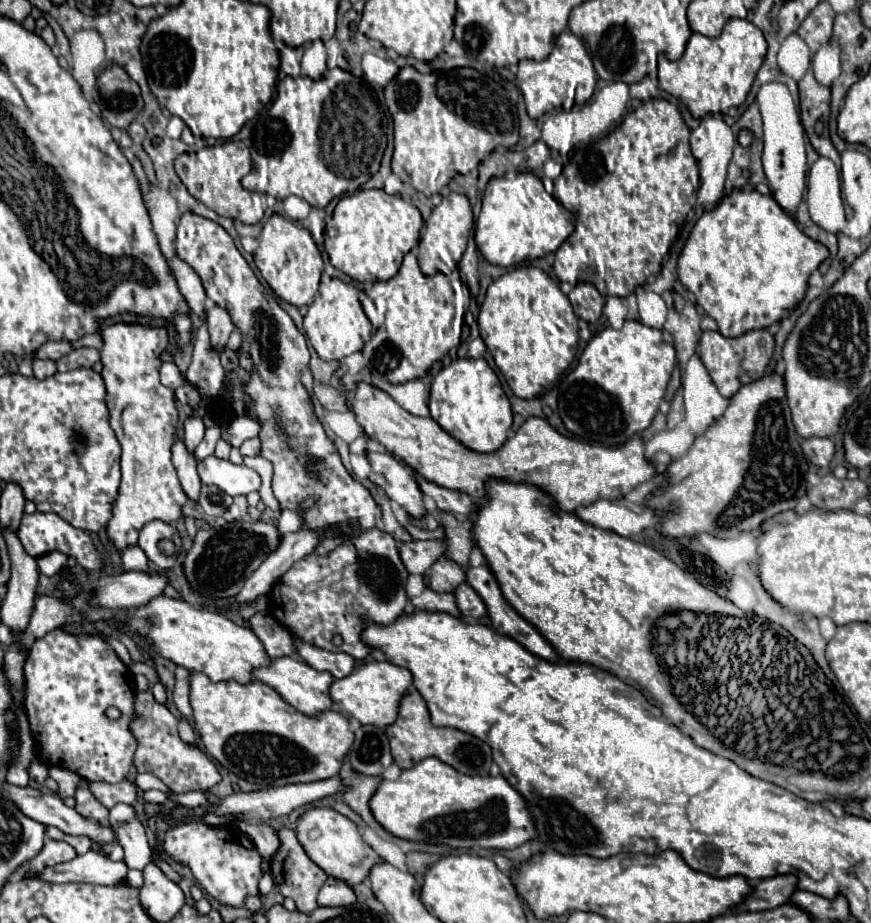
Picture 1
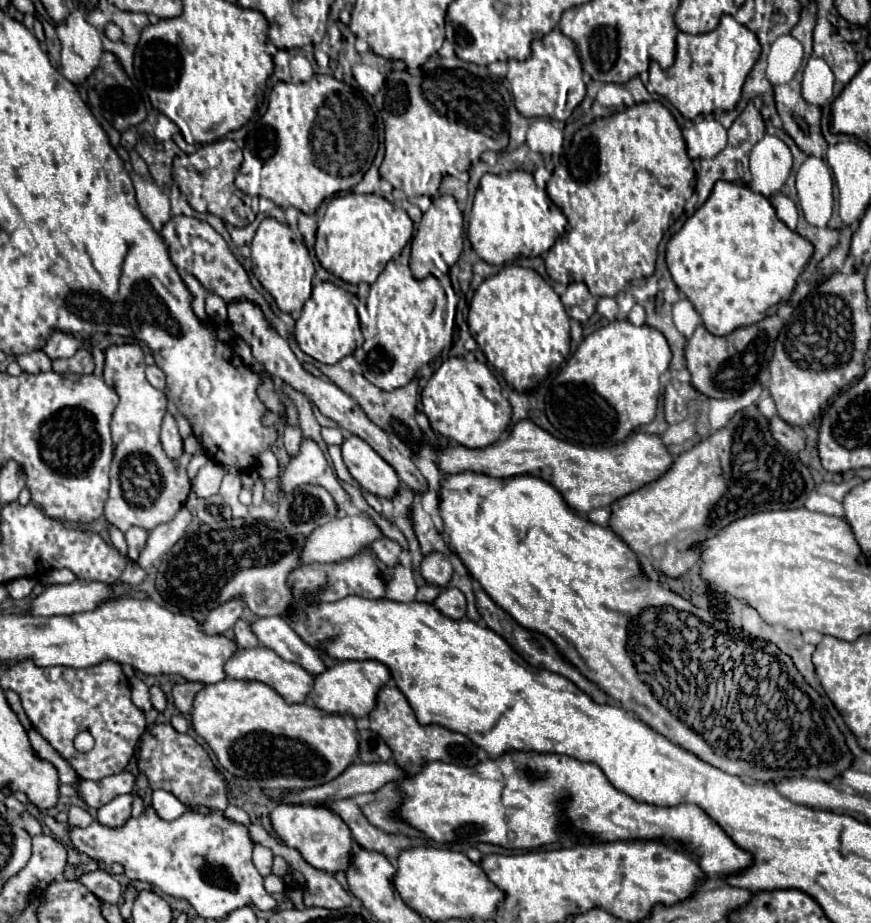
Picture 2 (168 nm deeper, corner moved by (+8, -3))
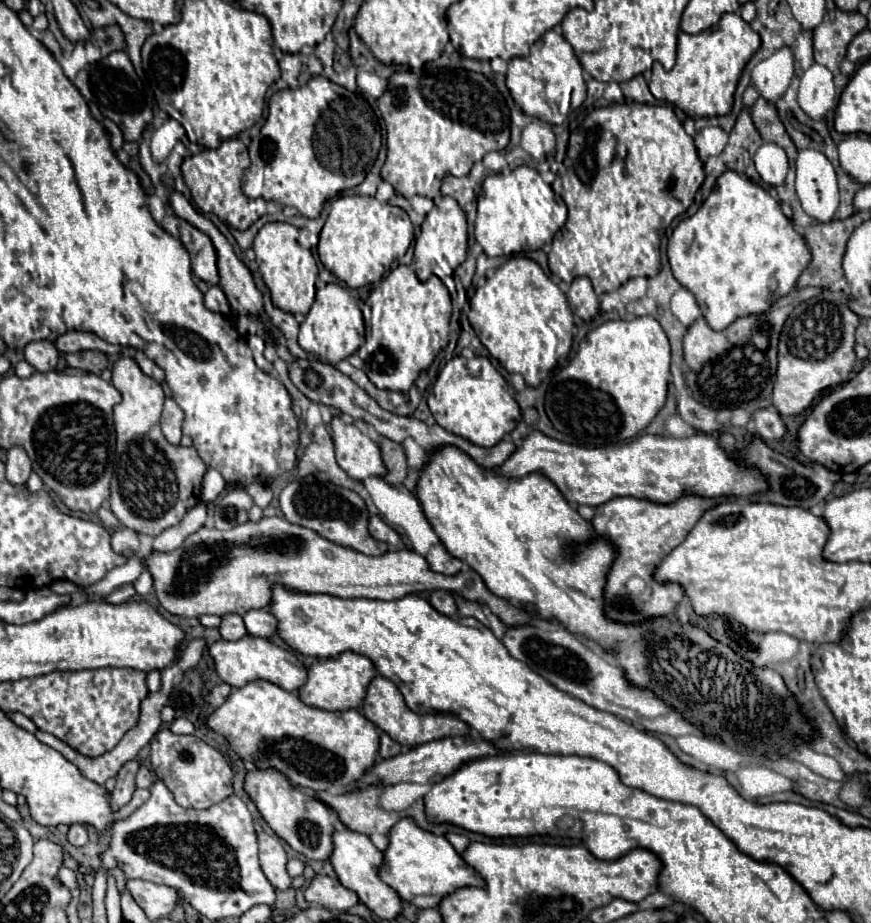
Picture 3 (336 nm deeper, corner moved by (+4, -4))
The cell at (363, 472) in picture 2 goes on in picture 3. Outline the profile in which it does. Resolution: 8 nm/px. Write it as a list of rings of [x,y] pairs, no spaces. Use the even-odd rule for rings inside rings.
[[[334,417],[330,427],[334,431],[336,461],[352,479],[364,481],[368,477],[386,477],[380,447],[370,437],[354,423],[344,423],[340,417]]]

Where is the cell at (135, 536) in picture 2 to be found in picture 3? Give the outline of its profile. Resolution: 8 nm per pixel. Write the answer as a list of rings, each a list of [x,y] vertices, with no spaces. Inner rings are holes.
[[[118,529],[112,533],[112,549],[124,557],[132,557],[140,549],[138,533],[132,529]]]

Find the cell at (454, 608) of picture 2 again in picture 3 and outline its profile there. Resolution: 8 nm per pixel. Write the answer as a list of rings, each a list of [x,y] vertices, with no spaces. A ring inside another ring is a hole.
[[[434,591],[432,597],[430,597],[430,603],[432,603],[432,607],[436,607],[436,611],[440,611],[442,615],[448,615],[448,617],[456,617],[456,615],[458,615],[456,601],[454,601],[454,597],[452,597],[448,591]]]

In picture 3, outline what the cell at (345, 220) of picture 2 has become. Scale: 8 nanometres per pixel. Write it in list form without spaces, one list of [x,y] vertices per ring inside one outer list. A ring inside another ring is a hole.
[[[342,195],[330,205],[330,215],[320,233],[318,257],[348,287],[364,287],[380,281],[390,271],[390,263],[406,253],[412,237],[414,225],[404,209],[380,203],[376,197]]]

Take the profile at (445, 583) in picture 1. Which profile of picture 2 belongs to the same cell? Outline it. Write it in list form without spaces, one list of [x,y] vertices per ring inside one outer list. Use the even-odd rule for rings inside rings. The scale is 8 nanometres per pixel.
[[[436,552],[436,554],[424,556],[424,560],[420,564],[420,572],[428,584],[444,586],[452,578],[452,564],[444,554]]]

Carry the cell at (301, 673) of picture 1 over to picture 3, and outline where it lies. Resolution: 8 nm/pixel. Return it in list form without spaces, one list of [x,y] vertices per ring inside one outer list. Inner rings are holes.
[[[246,635],[240,641],[218,641],[210,647],[210,655],[214,657],[216,673],[220,679],[232,687],[244,687],[250,681],[266,679],[286,691],[298,691],[308,679],[308,669],[298,661],[294,653],[260,637]]]

